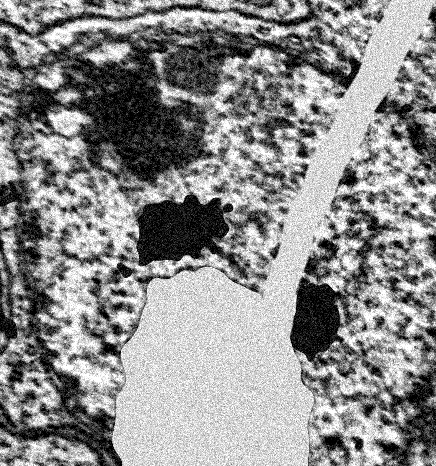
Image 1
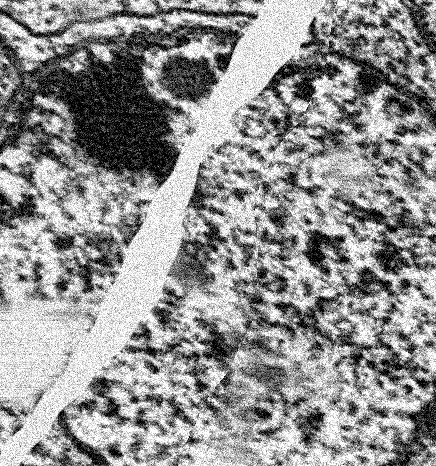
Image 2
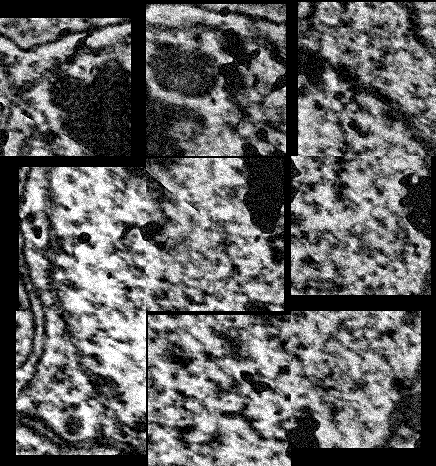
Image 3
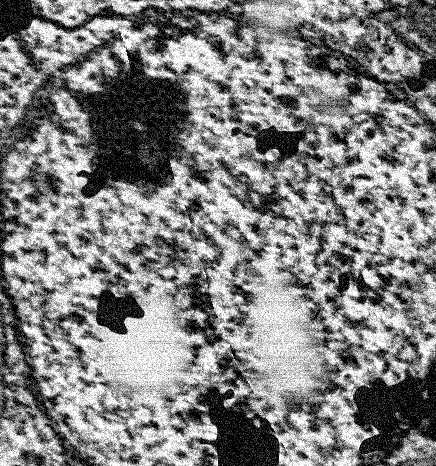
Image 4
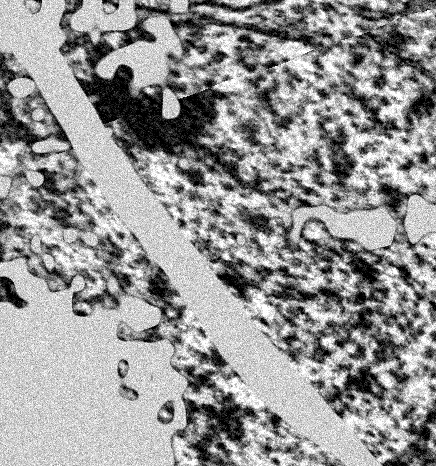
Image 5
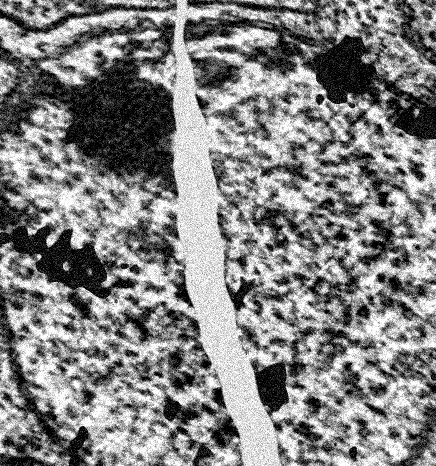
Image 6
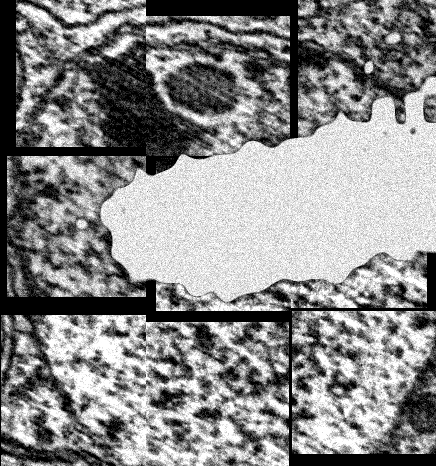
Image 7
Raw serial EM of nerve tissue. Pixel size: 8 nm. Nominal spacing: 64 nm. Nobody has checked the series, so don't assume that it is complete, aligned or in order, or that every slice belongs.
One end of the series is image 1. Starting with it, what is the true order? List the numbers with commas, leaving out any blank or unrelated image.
1, 3, 7, 2, 6, 4, 5

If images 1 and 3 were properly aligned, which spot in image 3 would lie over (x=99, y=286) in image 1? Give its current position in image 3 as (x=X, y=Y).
(x=140, y=310)

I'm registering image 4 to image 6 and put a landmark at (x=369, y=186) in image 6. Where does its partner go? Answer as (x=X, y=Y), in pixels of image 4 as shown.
(x=350, y=179)

